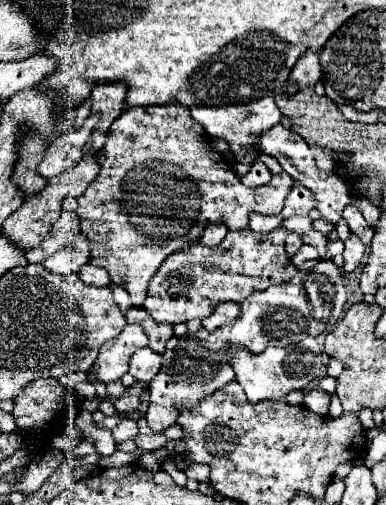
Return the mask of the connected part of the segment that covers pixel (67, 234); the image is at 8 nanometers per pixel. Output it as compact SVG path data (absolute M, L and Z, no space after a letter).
M63 211L59 221L53 223L53 229L51 229L49 237L39 247L27 251L27 261L29 263L41 263L45 257L49 257L57 249L65 247L77 233L79 233L79 217L75 213Z

